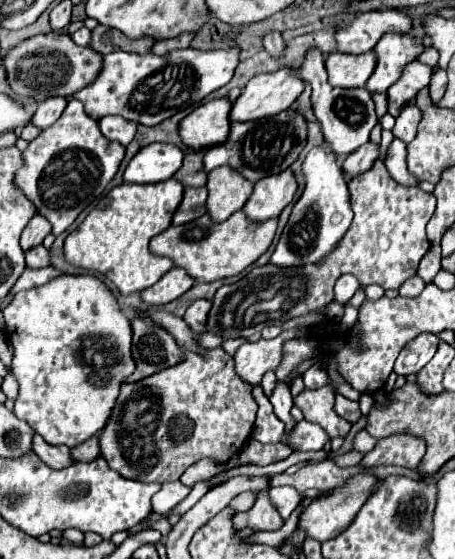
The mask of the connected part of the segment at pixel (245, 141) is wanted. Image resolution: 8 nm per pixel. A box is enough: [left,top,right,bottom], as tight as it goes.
[204,110,308,182]

